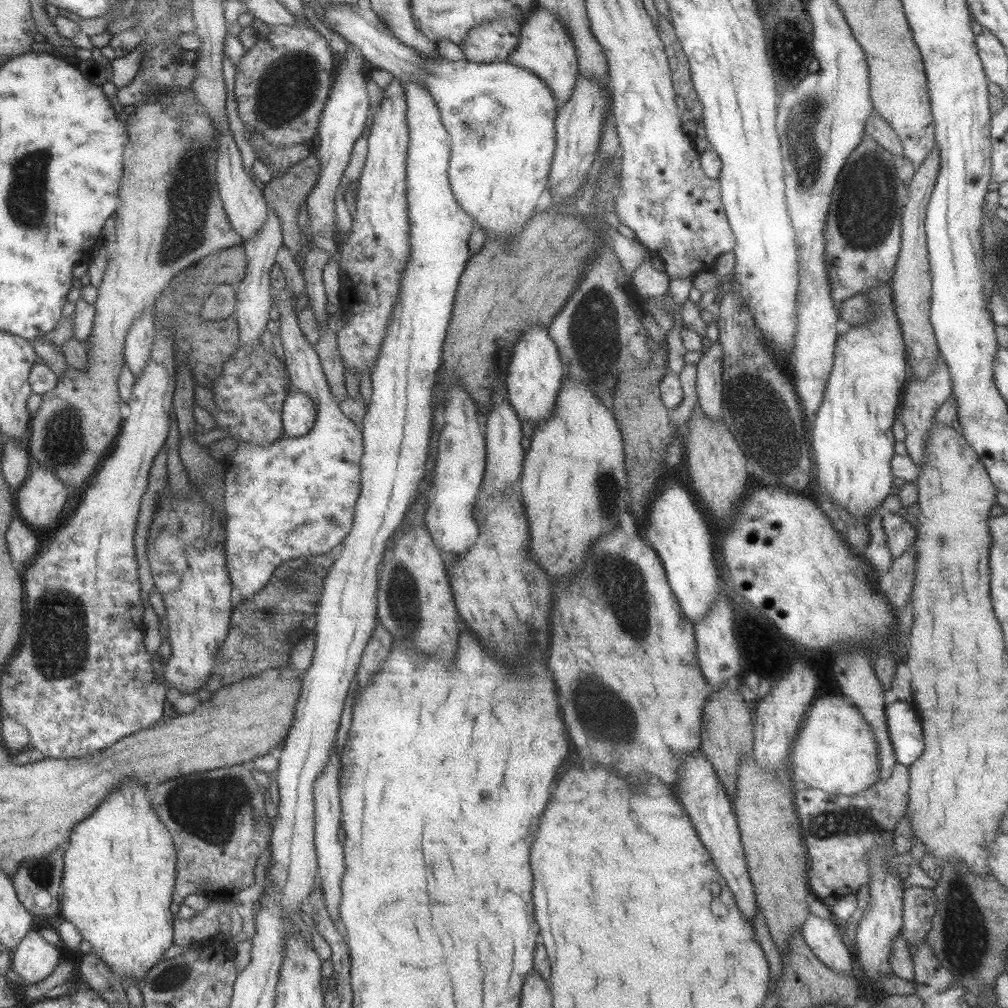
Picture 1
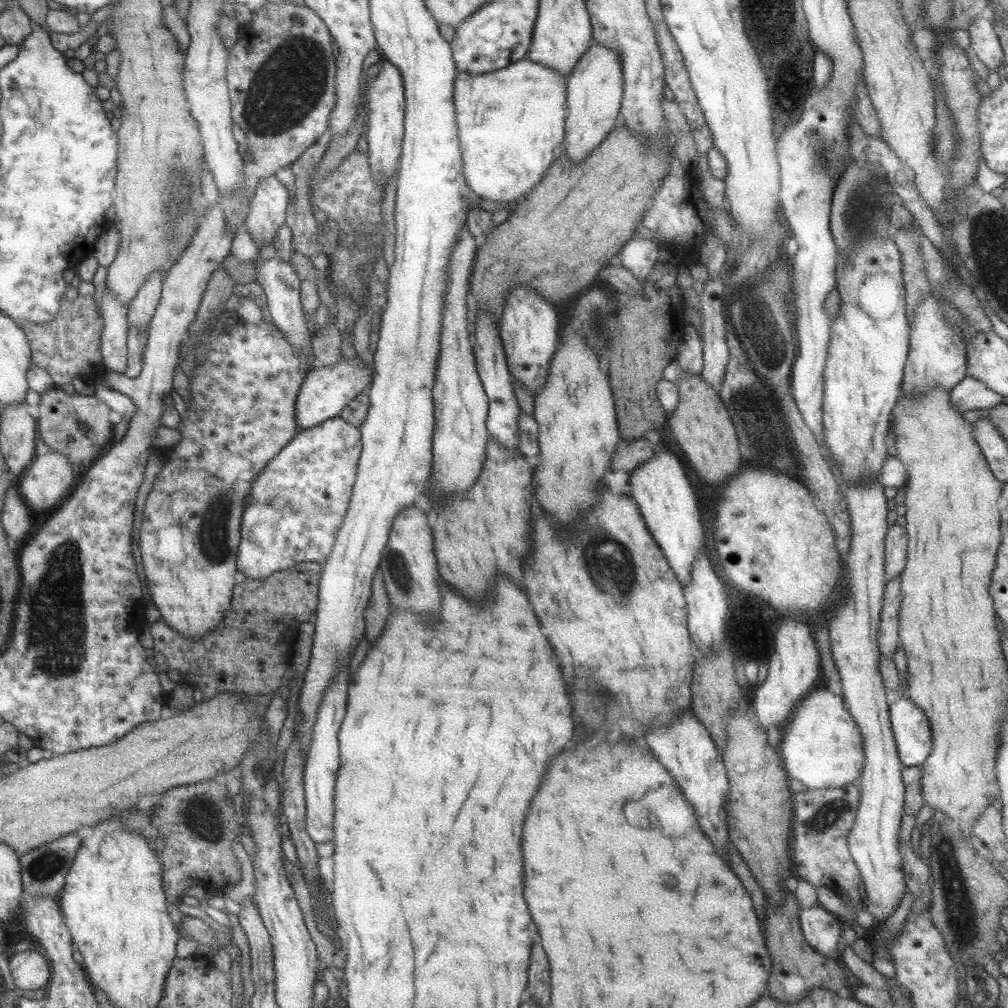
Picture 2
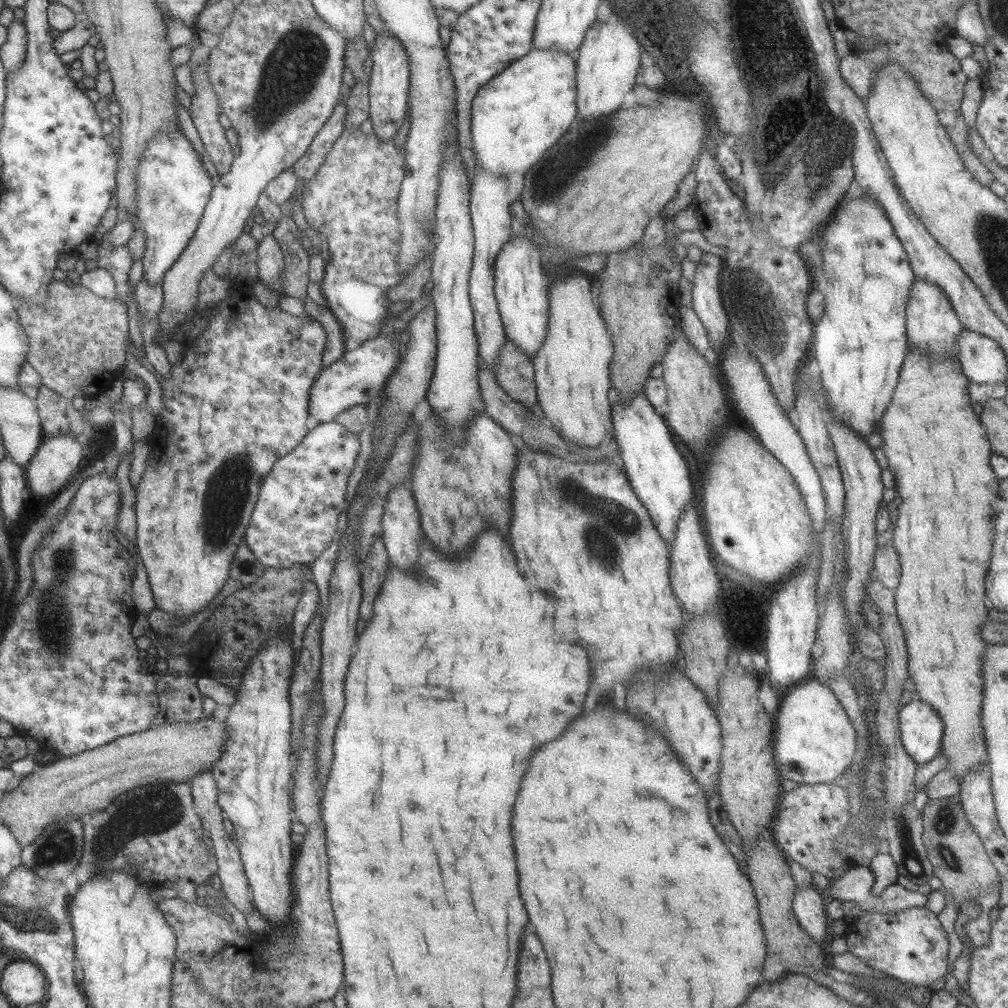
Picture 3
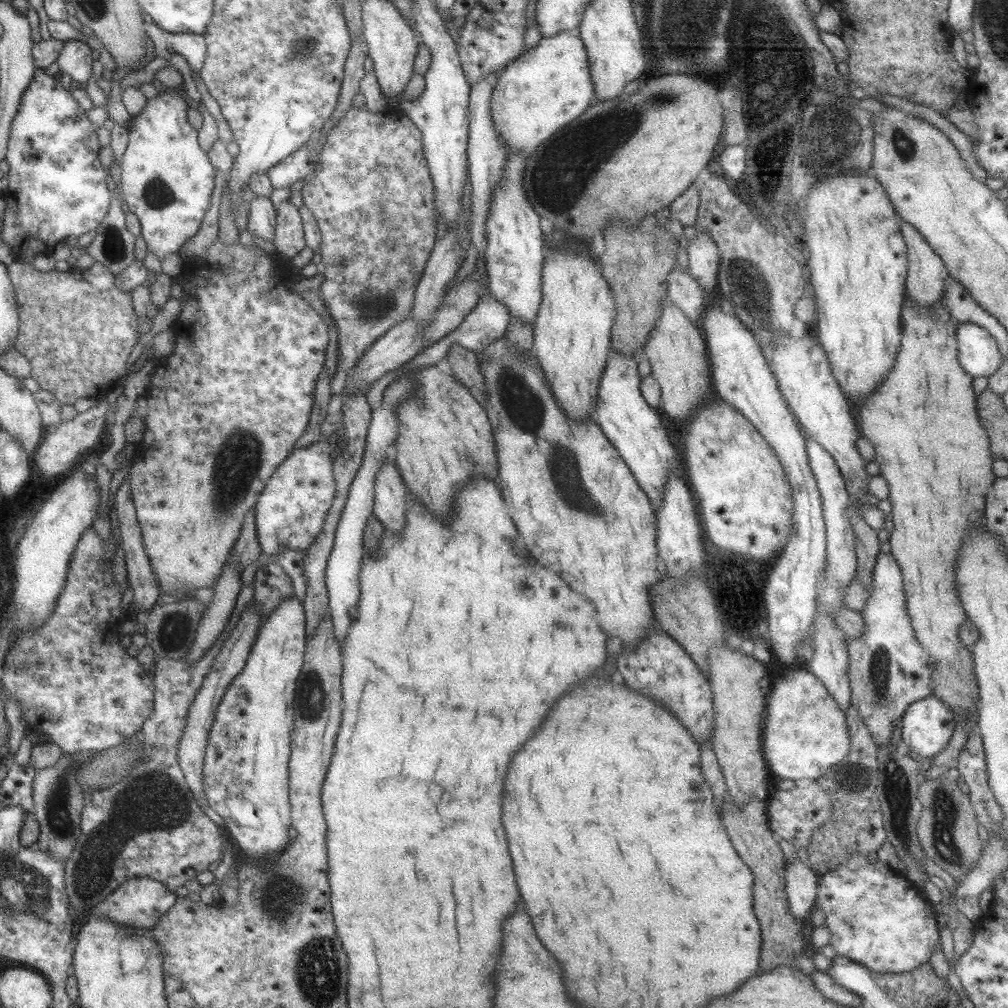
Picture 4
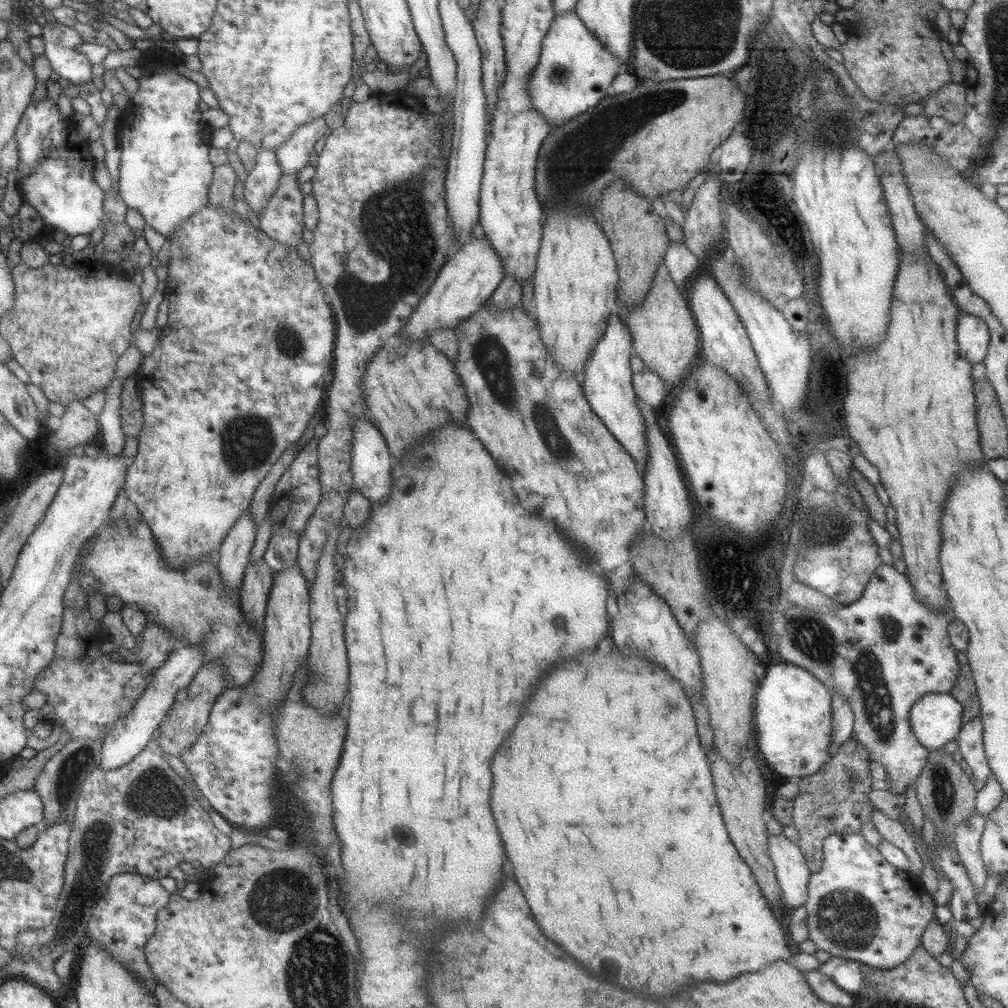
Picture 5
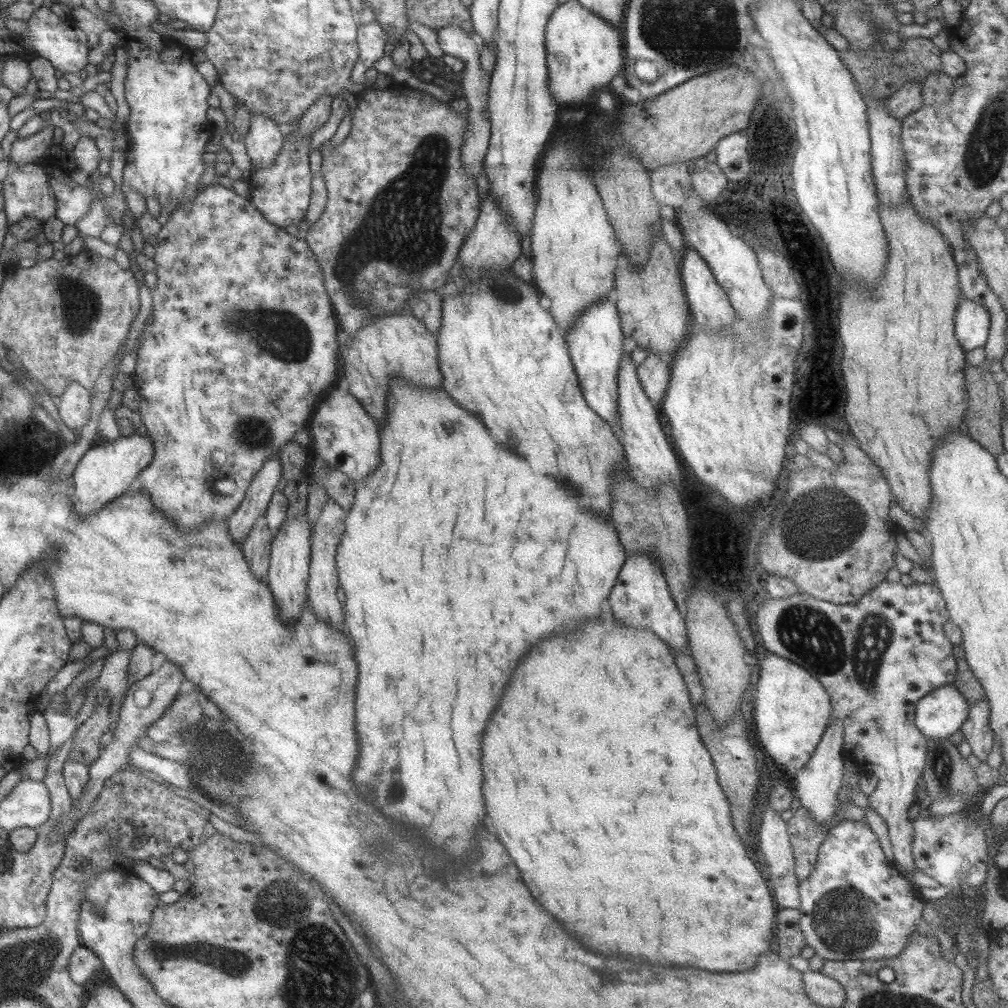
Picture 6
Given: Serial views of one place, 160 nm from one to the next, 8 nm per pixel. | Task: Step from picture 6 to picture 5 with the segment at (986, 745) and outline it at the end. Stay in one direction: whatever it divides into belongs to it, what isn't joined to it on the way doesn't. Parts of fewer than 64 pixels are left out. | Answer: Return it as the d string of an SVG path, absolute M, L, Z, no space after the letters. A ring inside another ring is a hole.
M979 715L962 725L955 740L962 759L971 769L971 779L985 783L992 772L984 755Z

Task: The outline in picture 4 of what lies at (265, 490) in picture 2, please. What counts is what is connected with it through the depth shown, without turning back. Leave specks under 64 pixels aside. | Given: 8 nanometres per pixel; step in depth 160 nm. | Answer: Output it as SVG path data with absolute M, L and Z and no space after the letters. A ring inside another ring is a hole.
M326 437L313 444L292 450L277 466L258 494L254 504L257 541L263 554L273 556L284 550L307 550L325 522L335 496L331 460L338 449L338 439Z

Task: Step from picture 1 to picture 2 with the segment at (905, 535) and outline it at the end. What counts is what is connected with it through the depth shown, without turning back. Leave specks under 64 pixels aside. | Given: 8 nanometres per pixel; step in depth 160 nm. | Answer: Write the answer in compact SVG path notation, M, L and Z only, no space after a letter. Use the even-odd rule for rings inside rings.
M894 523L886 529L887 532L884 537L885 582L900 575L906 563L907 552L905 527Z

